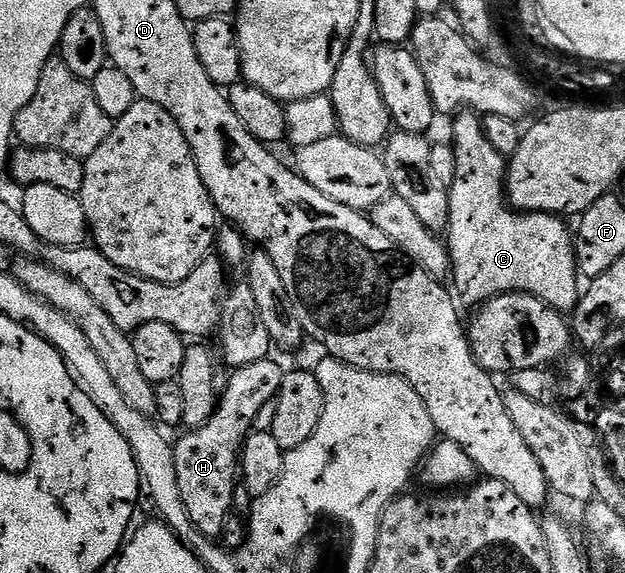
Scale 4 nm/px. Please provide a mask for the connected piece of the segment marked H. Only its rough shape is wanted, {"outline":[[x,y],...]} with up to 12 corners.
{"outline":[[273,358],[235,367],[203,427],[173,444],[184,509],[210,540],[230,519],[240,456],[278,397]]}

